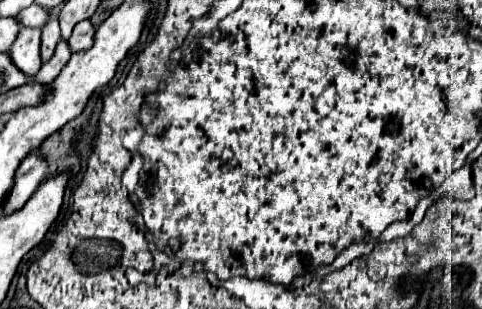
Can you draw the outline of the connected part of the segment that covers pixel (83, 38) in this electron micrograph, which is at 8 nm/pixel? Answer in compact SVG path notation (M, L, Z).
M82 20L76 24L72 36L68 38L68 46L72 52L80 52L80 50L86 50L94 44L94 24L90 20Z

